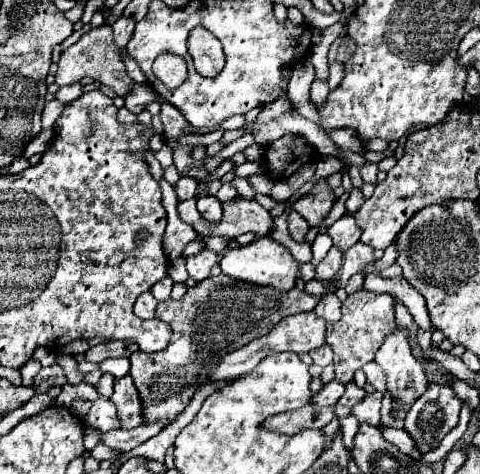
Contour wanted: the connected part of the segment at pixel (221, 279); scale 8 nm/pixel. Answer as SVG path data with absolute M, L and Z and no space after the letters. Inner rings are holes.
M223 273L199 281L195 287L187 289L179 301L159 301L157 319L173 325L173 341L163 351L135 351L135 355L129 357L131 377L143 401L145 423L155 419L177 419L177 415L189 405L197 387L205 381L209 367L219 363L219 359L223 359L229 351L237 351L253 339L267 335L283 317L313 311L319 301L321 297L309 295L297 287L283 293L273 287L251 285Z

